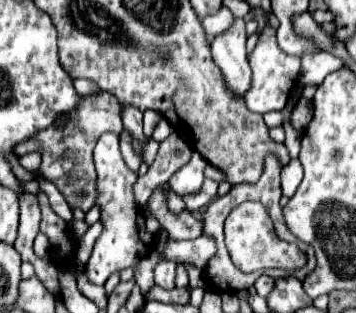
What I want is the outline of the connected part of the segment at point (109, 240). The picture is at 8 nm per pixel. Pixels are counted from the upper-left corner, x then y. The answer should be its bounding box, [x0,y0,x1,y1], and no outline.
[85,133,153,285]

